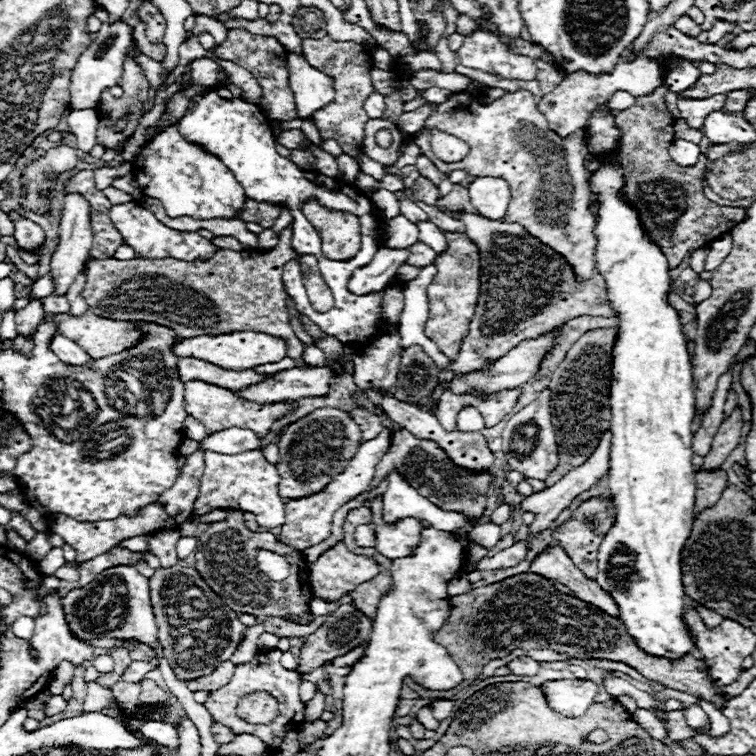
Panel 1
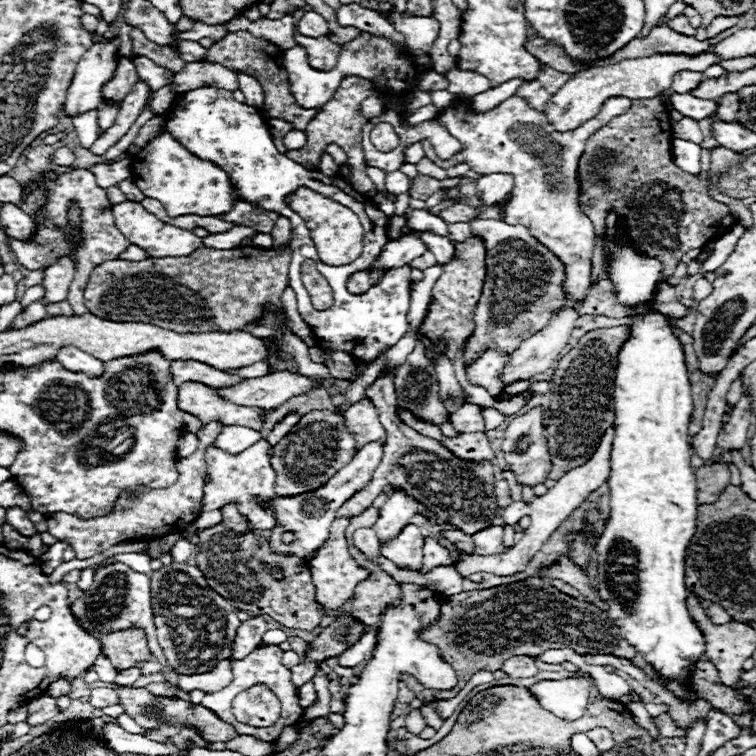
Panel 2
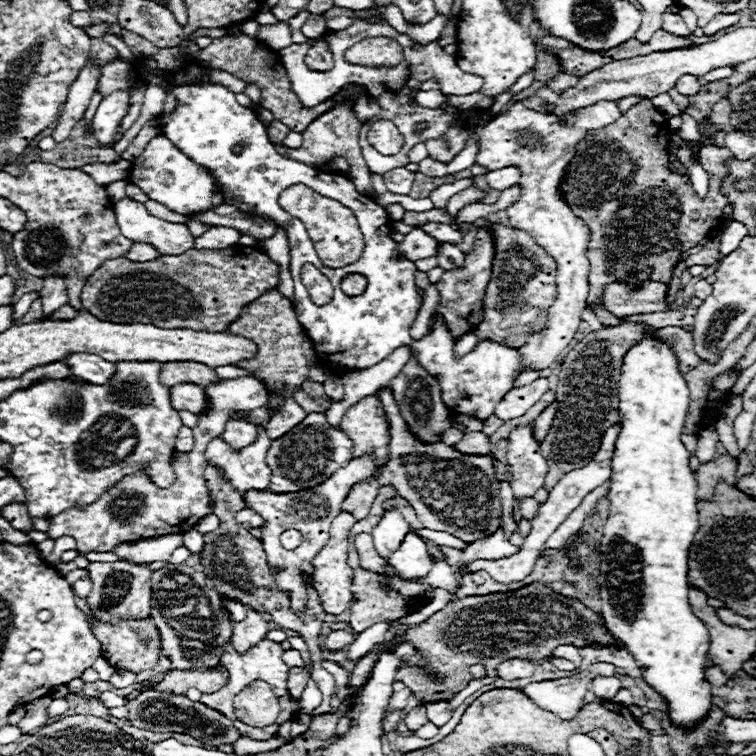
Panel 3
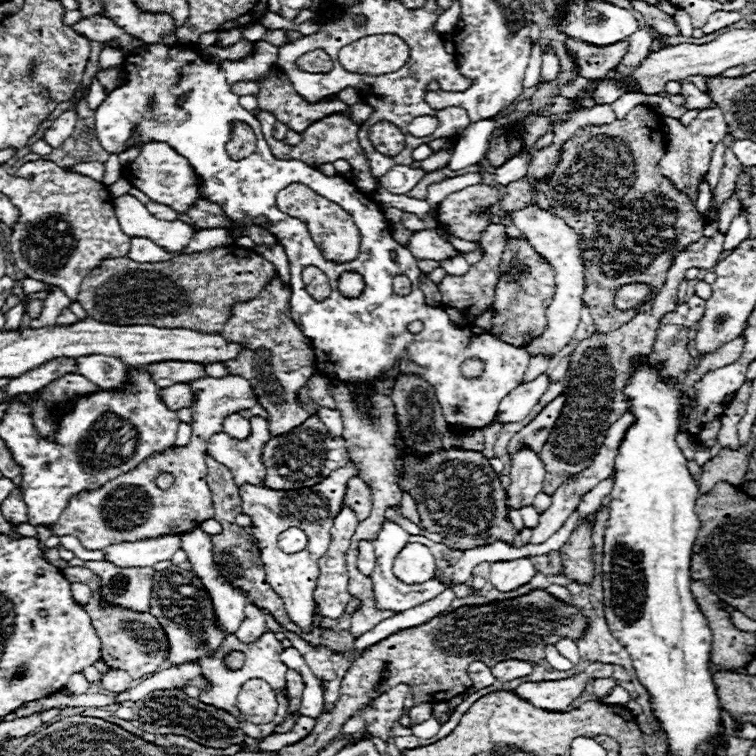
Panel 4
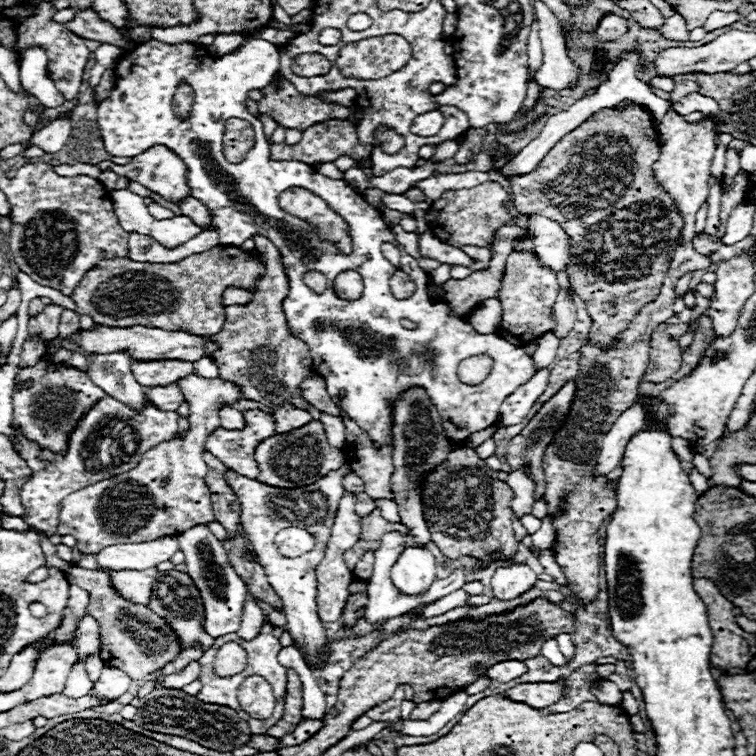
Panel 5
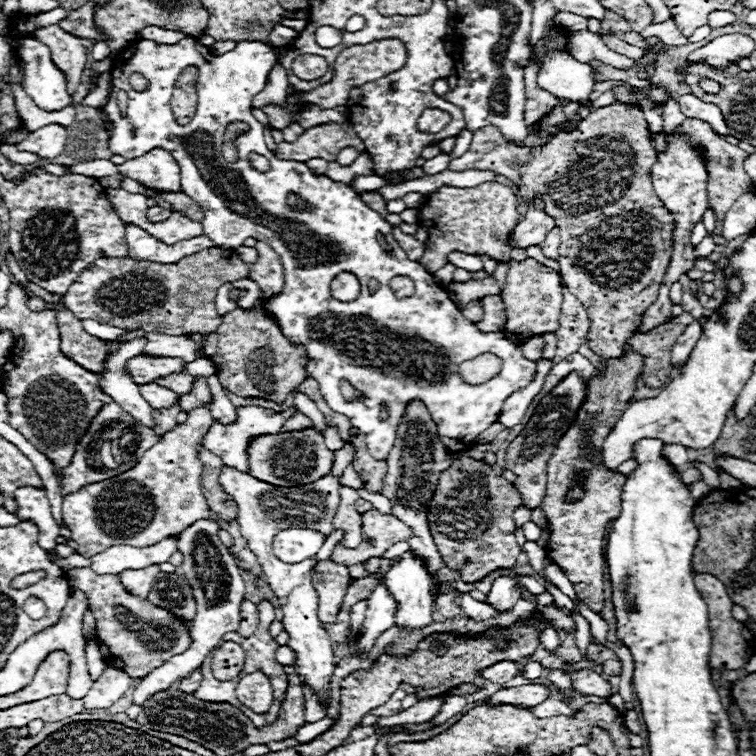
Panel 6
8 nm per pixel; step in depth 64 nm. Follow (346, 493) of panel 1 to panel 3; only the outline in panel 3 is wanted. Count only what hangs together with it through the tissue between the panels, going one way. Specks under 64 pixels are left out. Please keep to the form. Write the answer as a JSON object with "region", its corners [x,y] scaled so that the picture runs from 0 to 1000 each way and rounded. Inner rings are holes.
{"region":[[[481,601],[476,606],[468,606],[468,608],[463,608],[460,616],[442,624],[442,630],[437,630],[437,635],[431,635],[429,640],[421,640],[421,646],[410,646],[405,651],[384,651],[384,653],[341,651],[341,648],[325,651],[325,656],[323,656],[325,669],[336,672],[352,688],[352,696],[347,698],[347,717],[349,717],[357,746],[365,751],[373,751],[365,759],[365,772],[373,780],[384,780],[389,807],[399,804],[399,799],[405,796],[405,778],[402,778],[402,770],[397,765],[397,754],[402,754],[405,759],[413,762],[413,741],[431,722],[431,714],[437,712],[437,693],[439,693],[442,683],[450,680],[450,669],[458,661],[458,656],[463,653],[466,643],[471,638],[487,635],[495,627],[495,622],[497,622],[495,608],[497,608],[495,601]],[[378,698],[392,698],[402,709],[399,720],[392,728],[378,728],[368,720],[370,706]]]}

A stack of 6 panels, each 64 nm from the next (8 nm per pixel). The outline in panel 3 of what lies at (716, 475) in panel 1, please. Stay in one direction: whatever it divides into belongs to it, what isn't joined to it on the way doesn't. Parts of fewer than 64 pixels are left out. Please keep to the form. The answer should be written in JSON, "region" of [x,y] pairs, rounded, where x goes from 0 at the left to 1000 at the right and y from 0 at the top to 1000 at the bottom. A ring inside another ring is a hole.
{"region":[[[952,603],[934,614],[926,614],[926,619],[918,624],[923,638],[923,661],[939,661],[944,656],[944,646],[952,635],[963,640],[974,640],[974,608],[968,603]]]}

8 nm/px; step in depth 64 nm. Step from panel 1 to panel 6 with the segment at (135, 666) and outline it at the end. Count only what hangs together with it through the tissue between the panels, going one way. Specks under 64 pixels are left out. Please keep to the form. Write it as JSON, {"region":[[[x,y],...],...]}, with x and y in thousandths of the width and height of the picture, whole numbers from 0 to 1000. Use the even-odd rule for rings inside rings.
{"region":[[[138,884],[135,894],[124,902],[122,913],[111,923],[114,937],[143,937],[156,923],[164,921],[164,915],[175,907],[175,897],[167,894],[159,884]]]}

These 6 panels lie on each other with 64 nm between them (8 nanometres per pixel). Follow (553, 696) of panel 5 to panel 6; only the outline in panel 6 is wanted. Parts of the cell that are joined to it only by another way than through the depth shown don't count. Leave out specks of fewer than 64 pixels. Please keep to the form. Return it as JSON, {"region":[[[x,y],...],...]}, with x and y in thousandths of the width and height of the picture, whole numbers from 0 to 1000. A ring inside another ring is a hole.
{"region":[[[693,905],[683,910],[667,910],[648,921],[651,931],[683,931],[683,934],[712,934],[725,926],[728,910],[720,905]]]}

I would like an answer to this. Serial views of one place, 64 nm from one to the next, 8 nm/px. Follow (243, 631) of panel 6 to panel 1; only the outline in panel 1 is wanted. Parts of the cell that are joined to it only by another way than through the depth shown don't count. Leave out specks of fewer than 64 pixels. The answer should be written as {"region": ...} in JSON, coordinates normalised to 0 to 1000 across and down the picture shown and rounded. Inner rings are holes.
{"region":[[[347,825],[328,831],[323,849],[315,854],[315,862],[307,868],[307,876],[310,876],[310,878],[325,878],[325,876],[331,876],[331,873],[339,868],[339,862],[341,862],[339,847],[341,847],[341,841],[344,841],[347,836],[349,836],[349,828],[347,828]]]}

